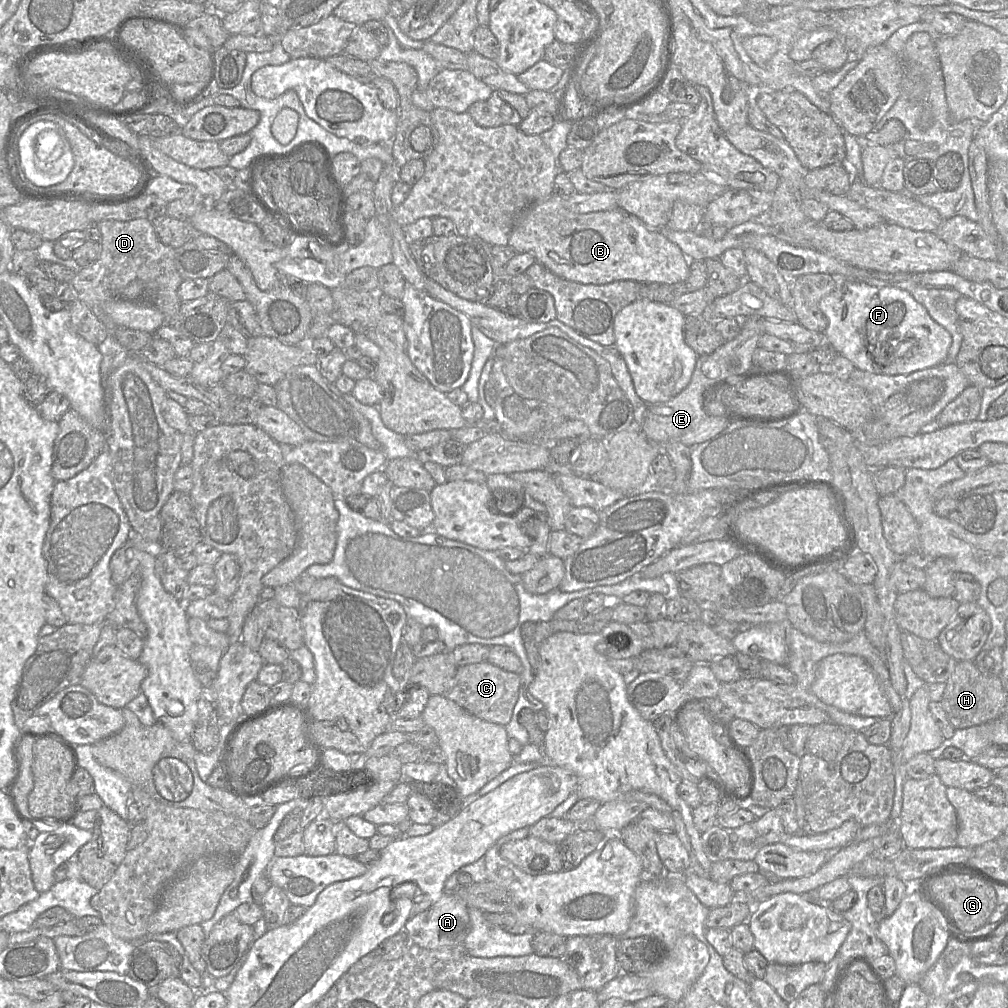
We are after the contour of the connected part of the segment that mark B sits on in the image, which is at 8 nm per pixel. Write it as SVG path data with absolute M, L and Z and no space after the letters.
M556 195L529 206L518 215L508 245L517 253L533 254L536 262L560 278L581 284L603 285L621 280L675 284L690 275L690 260L660 229L647 227L638 217L620 207L575 213L564 206L562 197Z

